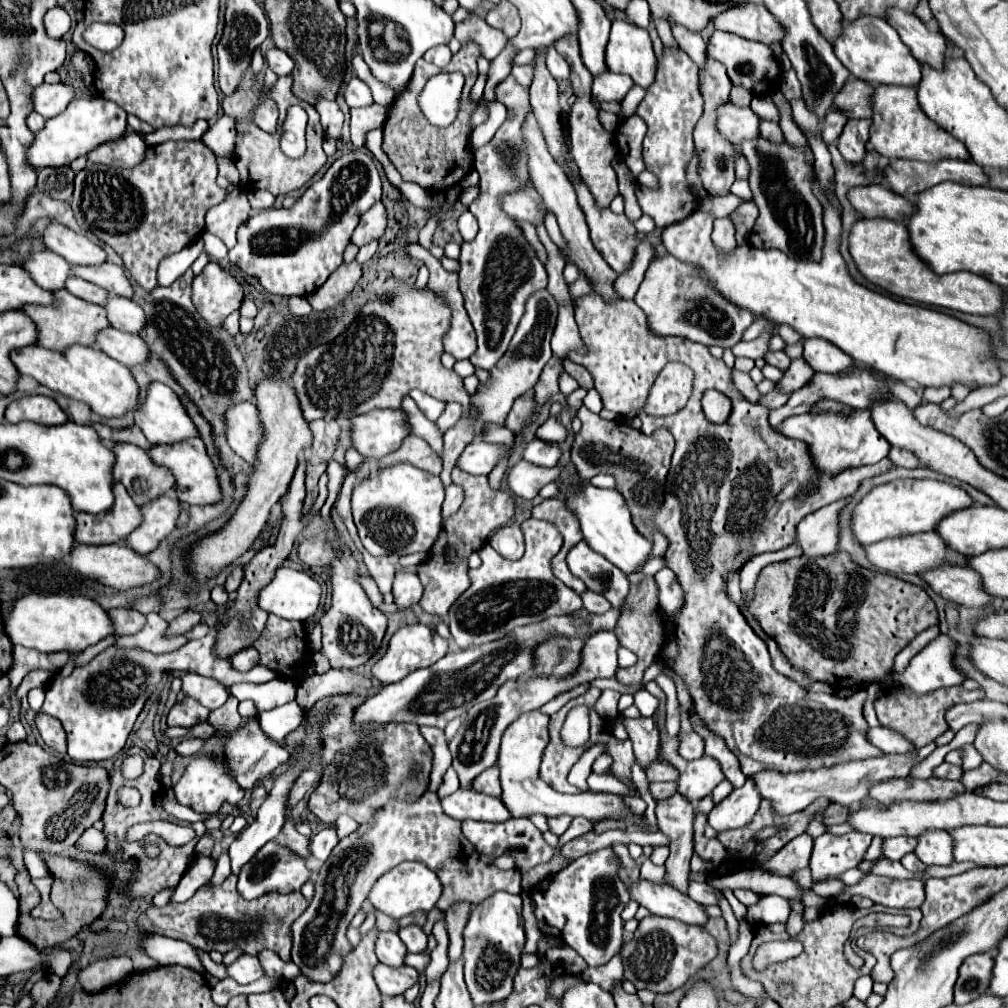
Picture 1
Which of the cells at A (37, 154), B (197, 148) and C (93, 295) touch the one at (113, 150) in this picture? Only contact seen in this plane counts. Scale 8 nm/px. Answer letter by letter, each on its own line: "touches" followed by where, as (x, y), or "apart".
A: touches (106, 142)
B: touches (123, 167)
C: apart

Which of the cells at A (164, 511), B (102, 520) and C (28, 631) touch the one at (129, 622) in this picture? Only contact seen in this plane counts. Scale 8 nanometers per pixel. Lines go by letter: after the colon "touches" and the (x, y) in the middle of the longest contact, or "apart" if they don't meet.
A: apart
B: apart
C: touches (111, 621)

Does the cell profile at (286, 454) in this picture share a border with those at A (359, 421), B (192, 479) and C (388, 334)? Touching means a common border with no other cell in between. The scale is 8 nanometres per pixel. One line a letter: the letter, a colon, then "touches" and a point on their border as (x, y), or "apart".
A: apart
B: apart
C: touches (299, 400)

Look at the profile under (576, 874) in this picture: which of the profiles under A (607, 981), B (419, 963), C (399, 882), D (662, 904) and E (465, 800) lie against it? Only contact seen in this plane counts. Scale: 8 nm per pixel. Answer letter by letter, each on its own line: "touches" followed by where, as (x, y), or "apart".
A: touches (605, 963)
B: apart
C: apart
D: touches (628, 891)
E: apart

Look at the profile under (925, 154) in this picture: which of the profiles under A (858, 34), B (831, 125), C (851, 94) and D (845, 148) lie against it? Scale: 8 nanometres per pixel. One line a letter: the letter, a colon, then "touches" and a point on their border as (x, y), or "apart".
A: touches (896, 84)
B: apart
C: touches (871, 101)
D: touches (869, 129)

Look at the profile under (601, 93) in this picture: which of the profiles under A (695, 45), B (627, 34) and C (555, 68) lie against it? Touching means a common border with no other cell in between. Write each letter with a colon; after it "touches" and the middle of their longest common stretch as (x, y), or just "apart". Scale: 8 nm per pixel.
A: apart
B: touches (623, 73)
C: apart

